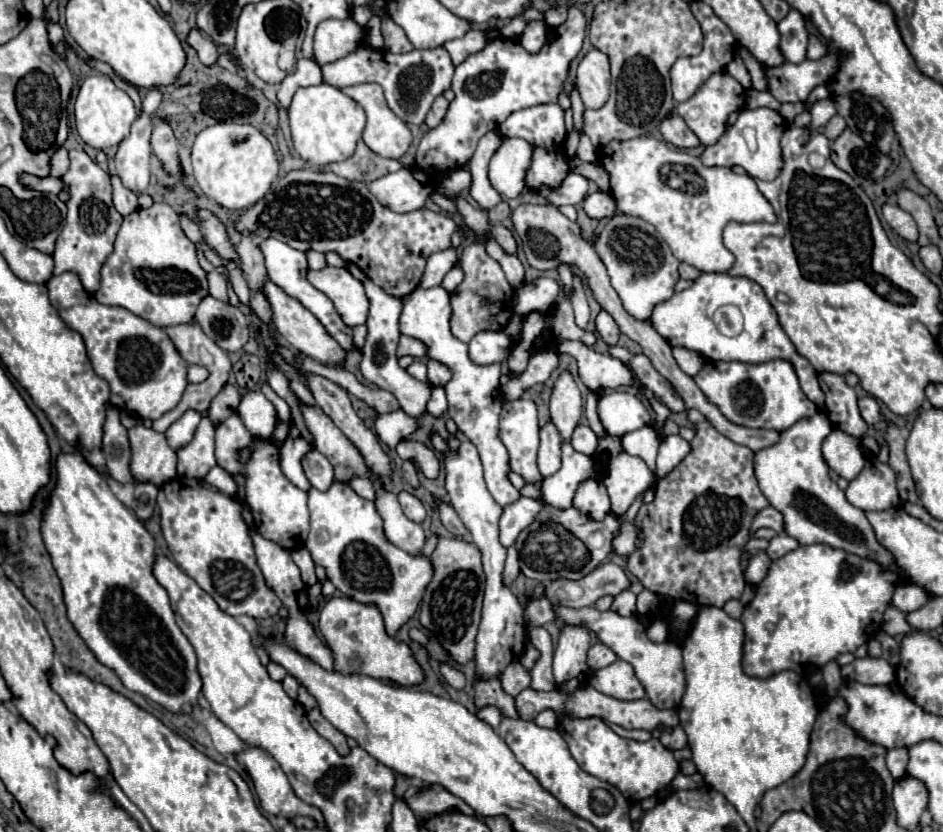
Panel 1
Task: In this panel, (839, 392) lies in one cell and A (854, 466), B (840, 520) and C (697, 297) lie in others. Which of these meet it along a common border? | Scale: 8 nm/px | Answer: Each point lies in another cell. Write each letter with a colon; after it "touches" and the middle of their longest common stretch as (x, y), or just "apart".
A: touches (846, 433)
B: touches (828, 417)
C: touches (822, 390)

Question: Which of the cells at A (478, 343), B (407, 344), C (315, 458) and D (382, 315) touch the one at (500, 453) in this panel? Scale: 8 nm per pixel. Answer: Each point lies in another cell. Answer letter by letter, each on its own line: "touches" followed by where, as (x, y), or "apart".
A: touches (479, 363)
B: touches (418, 340)
C: apart
D: touches (399, 317)

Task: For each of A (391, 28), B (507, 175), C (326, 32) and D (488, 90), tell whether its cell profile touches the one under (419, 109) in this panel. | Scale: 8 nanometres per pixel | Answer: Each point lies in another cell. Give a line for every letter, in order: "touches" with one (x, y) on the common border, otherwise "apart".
A: touches (397, 53)
B: apart
C: touches (343, 56)
D: touches (452, 77)

